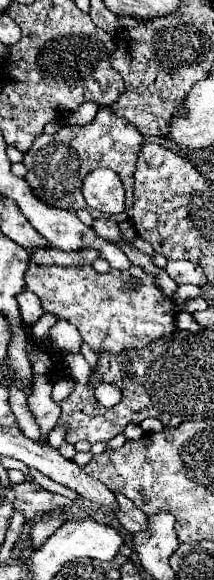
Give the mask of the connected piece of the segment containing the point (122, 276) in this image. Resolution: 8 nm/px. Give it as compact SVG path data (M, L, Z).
M30 262L30 268L24 280L26 280L26 288L42 300L42 308L46 312L54 312L62 320L72 322L82 334L82 340L94 352L102 352L102 350L120 352L124 348L144 348L146 344L172 334L176 328L178 306L160 290L154 274L134 264L128 270L110 270L106 274L100 274L92 266L66 268L66 266L38 266Z

